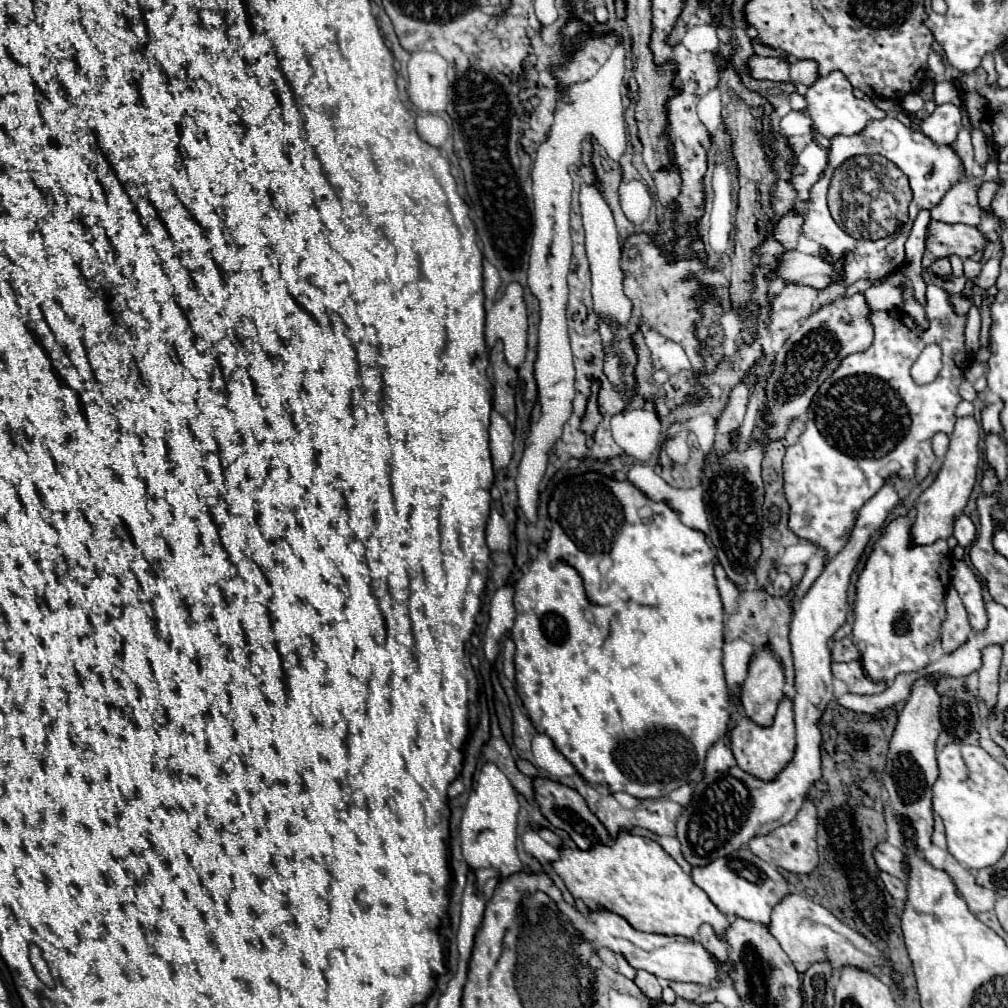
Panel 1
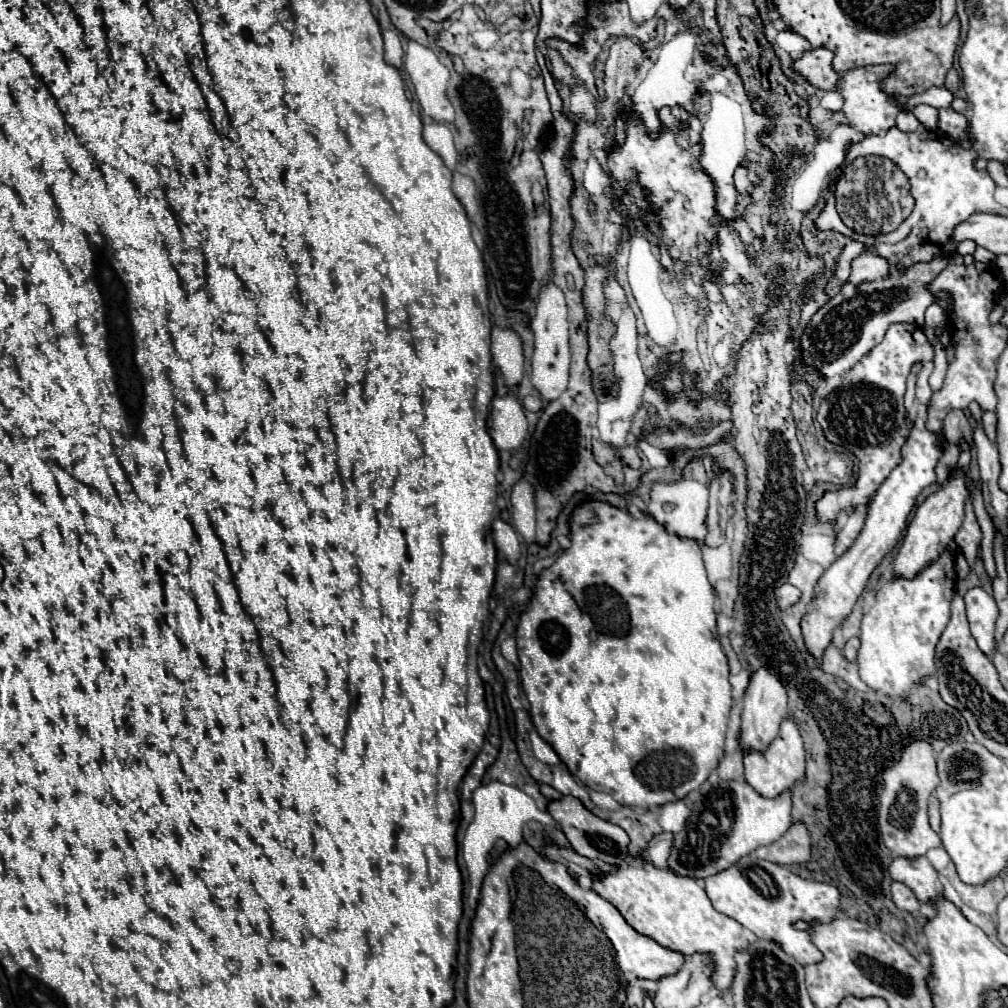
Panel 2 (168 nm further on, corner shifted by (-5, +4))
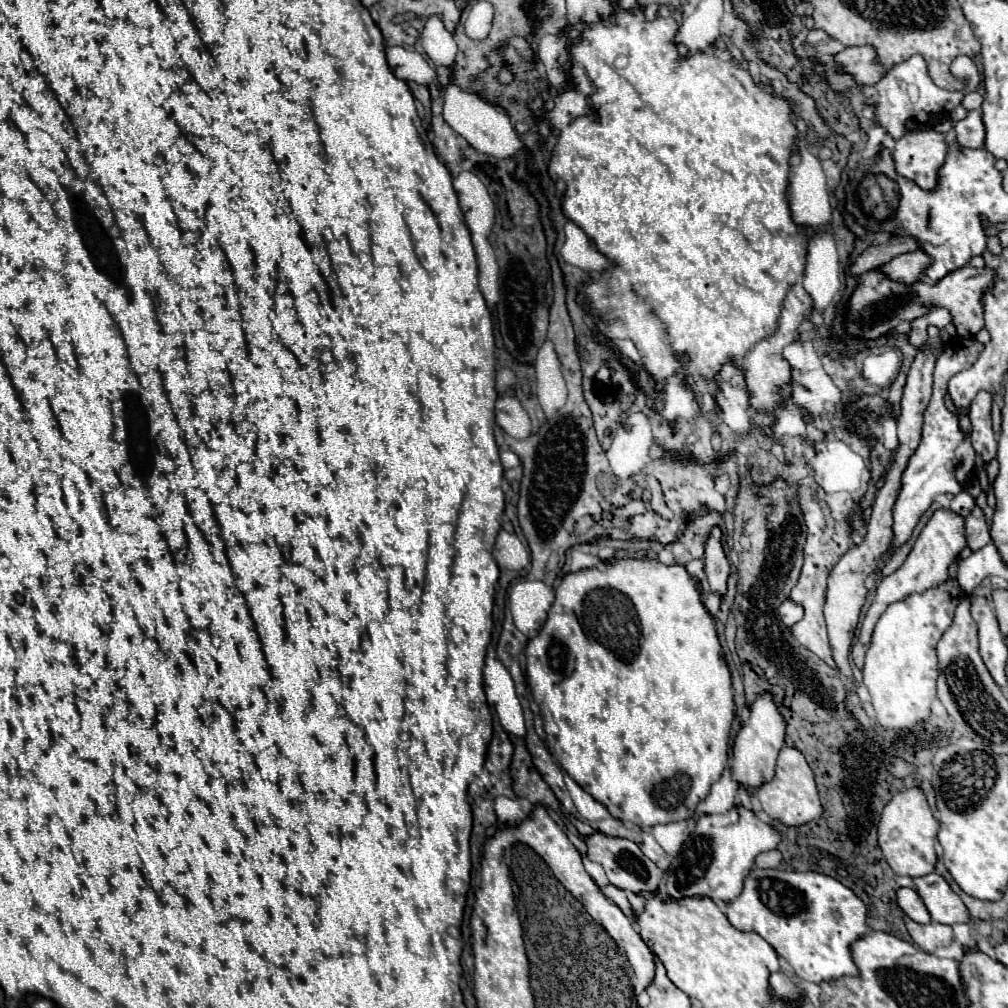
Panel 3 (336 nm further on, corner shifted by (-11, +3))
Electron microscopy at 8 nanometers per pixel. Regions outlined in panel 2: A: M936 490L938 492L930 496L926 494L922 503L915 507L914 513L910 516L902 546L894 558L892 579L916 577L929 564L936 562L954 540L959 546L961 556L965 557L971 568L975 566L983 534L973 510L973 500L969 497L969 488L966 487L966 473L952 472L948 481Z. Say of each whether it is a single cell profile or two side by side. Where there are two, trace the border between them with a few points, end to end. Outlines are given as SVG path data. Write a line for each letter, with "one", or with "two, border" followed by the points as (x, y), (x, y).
A: two, border (969, 497), (964, 503), (964, 517), (954, 536), (955, 539)

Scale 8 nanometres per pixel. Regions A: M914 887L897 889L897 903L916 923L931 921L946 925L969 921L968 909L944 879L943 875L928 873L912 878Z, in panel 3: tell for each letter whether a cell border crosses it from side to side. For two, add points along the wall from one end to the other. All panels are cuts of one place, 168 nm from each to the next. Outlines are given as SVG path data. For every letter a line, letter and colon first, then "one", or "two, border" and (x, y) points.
A: two, border (913, 887), (913, 890), (921, 898), (931, 920)

